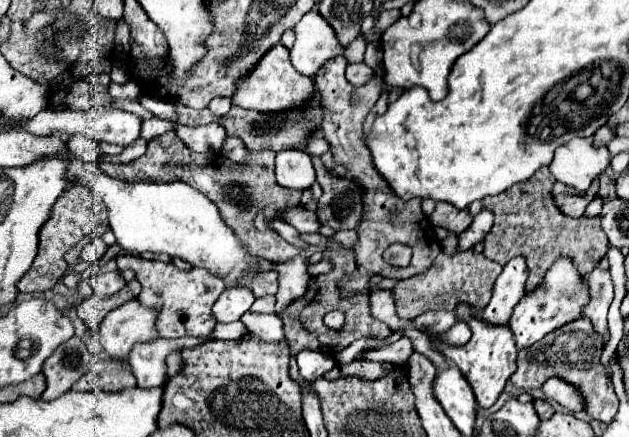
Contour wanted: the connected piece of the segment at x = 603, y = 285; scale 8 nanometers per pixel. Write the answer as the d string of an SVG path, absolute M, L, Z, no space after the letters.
M593 270L587 278L587 290L589 290L589 304L583 306L583 318L589 318L595 332L603 336L603 344L609 340L609 328L607 328L607 310L613 302L613 282L609 276L609 270Z

